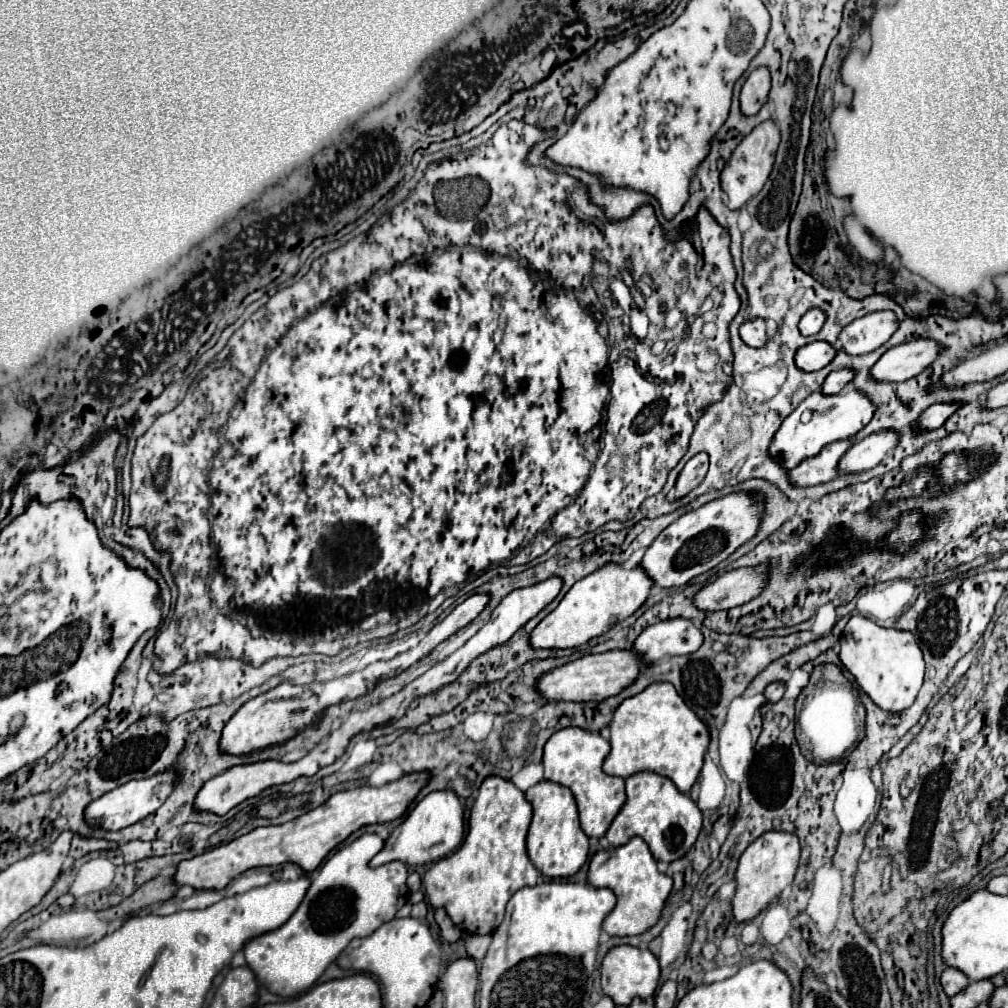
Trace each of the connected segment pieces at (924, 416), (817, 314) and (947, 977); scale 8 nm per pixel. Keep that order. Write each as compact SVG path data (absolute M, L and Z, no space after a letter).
M953 402L953 404L933 404L933 406L929 406L917 418L917 432L927 432L927 430L939 428L959 406L961 406L959 402Z
M813 308L813 310L805 312L803 318L799 320L799 332L801 332L801 336L813 336L813 334L817 334L821 330L823 322L825 322L825 314L819 308Z
M945 968L943 976L941 976L941 984L943 984L943 990L947 996L955 996L969 986L969 978L957 968Z

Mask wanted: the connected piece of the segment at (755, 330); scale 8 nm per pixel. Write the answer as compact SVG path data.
M757 318L757 320L747 320L745 324L739 326L739 338L751 346L751 348L761 348L767 342L767 334L765 334L765 320Z

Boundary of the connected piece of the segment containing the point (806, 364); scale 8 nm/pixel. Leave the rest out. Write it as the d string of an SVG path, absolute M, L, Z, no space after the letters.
M811 342L797 350L795 366L803 372L815 372L825 368L835 356L835 348L827 342Z

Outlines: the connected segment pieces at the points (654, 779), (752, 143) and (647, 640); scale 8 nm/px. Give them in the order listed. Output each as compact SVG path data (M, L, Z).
M639 772L627 778L627 802L613 820L605 838L609 840L611 848L617 848L629 842L629 838L639 836L649 844L655 860L669 864L683 858L693 848L699 832L701 810L697 804L687 794L681 794L669 778L655 772Z
M763 122L751 134L747 134L741 144L733 150L729 162L721 170L721 190L727 194L727 206L739 210L749 198L753 198L769 178L775 162L775 152L779 146L779 128L775 122Z
M675 618L647 626L635 642L635 652L647 662L659 662L671 656L693 654L693 650L699 650L701 644L703 634L693 622Z

